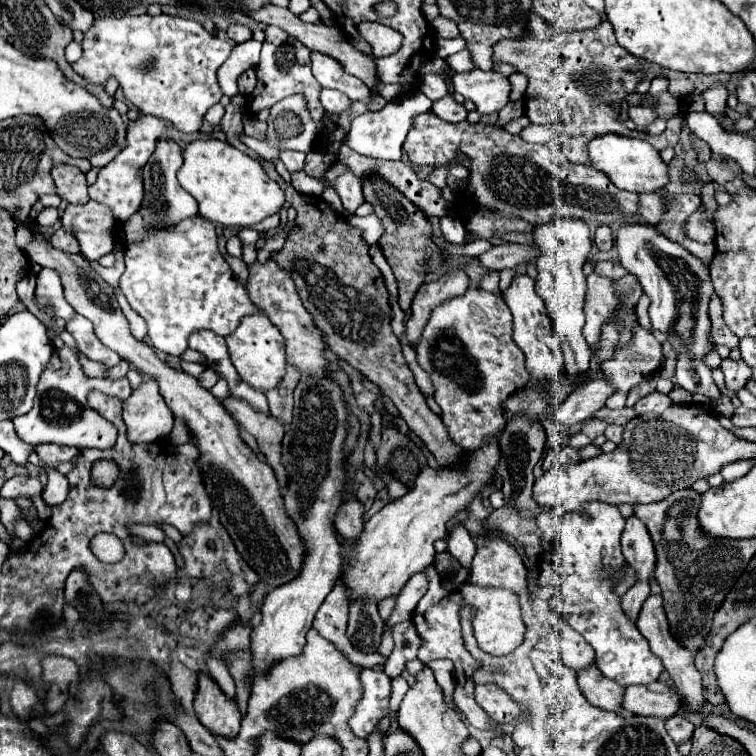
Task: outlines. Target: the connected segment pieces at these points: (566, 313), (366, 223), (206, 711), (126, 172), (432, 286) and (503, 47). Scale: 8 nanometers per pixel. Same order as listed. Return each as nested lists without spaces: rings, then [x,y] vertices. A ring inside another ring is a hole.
[[[557,219],[549,225],[539,225],[533,229],[535,243],[541,247],[541,257],[537,259],[537,279],[535,279],[535,291],[545,301],[549,317],[555,327],[555,335],[561,343],[565,365],[567,365],[567,377],[571,383],[581,383],[581,375],[591,369],[593,351],[583,339],[583,299],[585,299],[585,275],[583,275],[583,263],[591,251],[591,231],[585,221],[579,219]]]
[[[375,213],[366,216],[360,217],[357,215],[352,215],[347,219],[351,225],[355,225],[355,227],[359,227],[361,231],[363,231],[363,235],[365,235],[365,241],[369,243],[369,245],[373,245],[373,243],[377,243],[379,241],[379,237],[383,235],[383,223],[381,223],[381,219],[379,219]]]
[[[205,673],[199,675],[199,689],[193,705],[201,725],[205,725],[213,735],[233,739],[239,733],[241,713],[235,701],[229,701],[217,683]]]
[[[141,115],[137,121],[129,121],[125,117],[125,123],[127,123],[127,147],[107,167],[99,171],[97,183],[89,187],[89,199],[109,207],[119,223],[125,223],[131,215],[135,215],[135,211],[139,211],[143,203],[143,167],[151,157],[157,141],[167,137],[167,127],[163,119]]]
[[[451,271],[451,273],[441,275],[437,281],[423,285],[417,291],[413,307],[411,307],[411,317],[405,323],[405,335],[407,335],[407,341],[411,343],[411,347],[415,347],[419,343],[421,331],[427,325],[431,311],[439,303],[443,303],[451,297],[463,295],[467,291],[467,283],[469,283],[469,277],[465,275],[465,271]]]
[[[531,13],[527,29],[529,37],[523,41],[495,43],[493,61],[511,63],[519,73],[529,77],[529,87],[525,91],[525,115],[531,123],[563,123],[563,129],[555,135],[553,143],[559,145],[559,149],[573,163],[583,165],[589,163],[589,157],[585,157],[585,147],[591,139],[607,133],[637,137],[637,131],[629,131],[627,125],[619,121],[619,111],[609,103],[621,103],[629,93],[635,91],[643,77],[639,67],[647,61],[637,59],[619,47],[607,19],[595,29],[559,33]]]

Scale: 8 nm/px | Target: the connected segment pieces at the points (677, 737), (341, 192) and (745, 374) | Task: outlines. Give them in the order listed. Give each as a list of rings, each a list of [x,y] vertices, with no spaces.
[[[669,717],[667,723],[665,723],[665,727],[667,727],[667,733],[671,735],[671,739],[673,739],[677,745],[689,741],[691,735],[693,735],[693,729],[695,729],[693,723],[689,723],[689,721],[683,719],[683,717]]]
[[[345,171],[335,179],[335,191],[343,203],[345,209],[355,211],[365,199],[363,199],[363,183],[357,179],[351,171]]]
[[[723,359],[721,371],[725,373],[725,385],[729,391],[739,391],[747,385],[751,379],[751,367],[747,367],[745,361],[733,361],[733,359]]]

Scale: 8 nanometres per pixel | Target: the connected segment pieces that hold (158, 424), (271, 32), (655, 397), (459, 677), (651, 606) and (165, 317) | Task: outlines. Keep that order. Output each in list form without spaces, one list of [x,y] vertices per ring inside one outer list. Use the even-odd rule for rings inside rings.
[[[143,377],[141,385],[133,389],[129,399],[125,399],[123,419],[133,443],[153,443],[167,437],[175,421],[165,399],[159,395],[155,379],[151,377]]]
[[[267,27],[265,29],[267,37],[263,41],[263,49],[261,49],[261,61],[255,67],[257,75],[261,75],[261,81],[257,83],[255,91],[249,95],[249,111],[265,121],[269,115],[271,105],[275,105],[277,101],[289,97],[289,95],[305,95],[307,101],[307,109],[313,117],[313,121],[319,121],[323,117],[323,107],[319,103],[319,83],[315,81],[313,73],[311,73],[311,49],[307,49],[303,43],[299,43],[295,37],[283,33],[279,27]]]
[[[655,391],[655,393],[639,399],[633,409],[637,415],[643,415],[643,413],[663,413],[667,407],[671,407],[671,399],[667,395]]]
[[[431,565],[429,569],[425,569],[425,575],[429,579],[429,589],[423,595],[423,599],[419,601],[419,605],[429,605],[423,609],[415,611],[415,617],[423,617],[427,623],[415,623],[419,637],[425,641],[425,645],[419,649],[419,659],[425,663],[425,657],[443,657],[443,659],[451,659],[455,665],[455,693],[453,693],[453,701],[457,703],[459,711],[467,717],[469,725],[473,725],[475,729],[489,729],[489,717],[485,715],[485,711],[475,703],[473,699],[473,673],[475,667],[479,667],[479,663],[475,663],[475,657],[467,651],[465,643],[463,643],[463,635],[461,635],[461,623],[459,623],[459,611],[463,609],[463,601],[457,595],[457,591],[447,591],[447,589],[459,589],[459,585],[451,585],[451,575],[443,575],[439,577],[439,571],[435,565]]]
[[[649,595],[641,613],[639,613],[639,625],[645,625],[645,627],[639,627],[639,631],[645,635],[645,639],[649,641],[649,647],[651,651],[663,661],[665,669],[669,671],[677,691],[685,697],[685,703],[689,705],[689,709],[693,711],[701,711],[703,707],[703,689],[701,689],[701,673],[695,669],[693,665],[693,655],[691,651],[687,651],[687,647],[683,647],[679,641],[673,639],[671,631],[669,631],[669,623],[667,623],[667,617],[665,617],[665,609],[663,609],[663,599],[657,597],[657,595]]]
[[[199,215],[183,219],[175,227],[147,231],[143,239],[129,243],[121,291],[129,305],[145,319],[153,347],[175,357],[181,357],[189,349],[187,339],[191,331],[207,329],[227,337],[245,315],[261,313],[223,259],[213,223]]]

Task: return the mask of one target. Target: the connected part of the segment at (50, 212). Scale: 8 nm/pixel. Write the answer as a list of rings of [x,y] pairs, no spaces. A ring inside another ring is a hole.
[[[45,207],[45,209],[37,215],[37,223],[39,223],[41,227],[51,227],[57,219],[59,219],[59,213],[57,213],[57,209],[53,209],[53,207]]]

